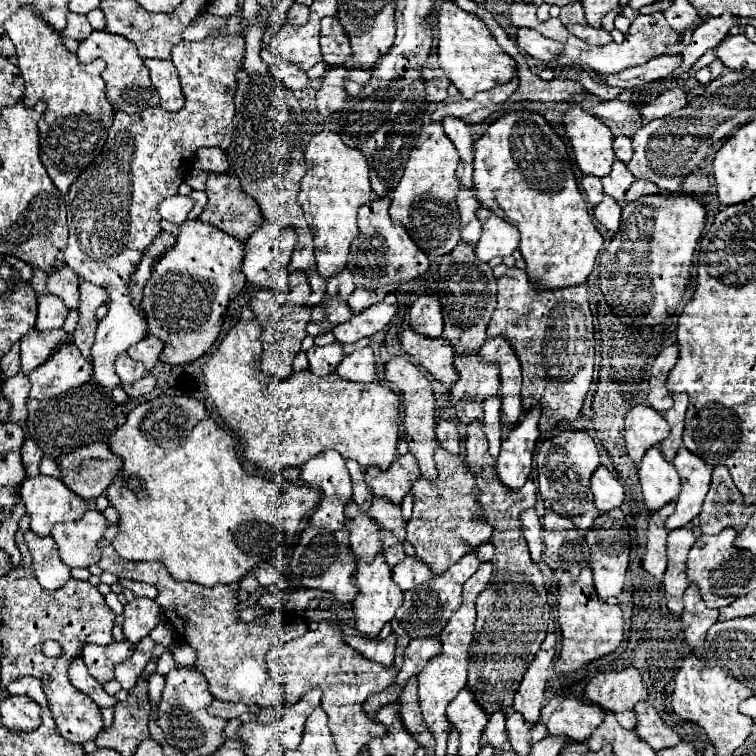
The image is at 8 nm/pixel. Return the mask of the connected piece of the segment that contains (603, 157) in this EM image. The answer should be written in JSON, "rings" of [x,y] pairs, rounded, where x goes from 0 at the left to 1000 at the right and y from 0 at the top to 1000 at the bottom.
{"rings":[[[758,135],[745,151],[745,164],[766,225],[784,233],[806,230],[813,212],[808,172],[763,135]]]}

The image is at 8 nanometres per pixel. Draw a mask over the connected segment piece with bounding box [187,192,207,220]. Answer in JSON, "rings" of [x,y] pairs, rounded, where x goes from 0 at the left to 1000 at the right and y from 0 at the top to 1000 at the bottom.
{"rings":[[[253,254],[253,257],[250,257],[250,262],[255,262],[255,265],[258,265],[258,272],[255,272],[253,283],[247,286],[247,288],[253,291],[253,288],[261,288],[261,286],[266,283],[266,278],[271,275],[271,270],[274,270],[274,259],[271,259],[271,254]]]}

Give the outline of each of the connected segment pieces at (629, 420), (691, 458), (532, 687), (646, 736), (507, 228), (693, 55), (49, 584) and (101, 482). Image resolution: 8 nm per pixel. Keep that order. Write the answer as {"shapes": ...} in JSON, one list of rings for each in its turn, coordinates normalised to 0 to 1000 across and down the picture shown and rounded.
{"shapes":[[[[843,534],[829,545],[824,579],[827,579],[829,601],[840,614],[848,611],[856,593],[872,587],[882,577],[885,577],[885,561],[861,537]]],[[[906,590],[898,593],[890,614],[901,630],[901,653],[896,659],[890,683],[885,683],[880,690],[882,701],[909,696],[927,677],[927,667],[940,638],[940,616],[935,616],[922,601],[906,595]]],[[[713,860],[697,884],[679,926],[679,937],[692,944],[694,955],[713,955],[716,934],[724,923],[724,892],[734,873],[734,860]]],[[[856,926],[843,929],[840,950],[843,950],[843,960],[840,960],[843,974],[851,976],[861,989],[874,992],[880,987],[893,987],[896,981],[901,981],[901,974],[874,952],[872,942],[861,929]]],[[[636,275],[631,278],[631,288],[636,288],[639,310],[628,325],[628,336],[634,344],[647,347],[657,339],[676,339],[676,333],[687,325],[684,302],[660,288],[652,278]]],[[[956,19],[956,21],[938,24],[935,29],[930,29],[930,32],[917,42],[914,58],[901,69],[903,85],[901,85],[888,101],[898,101],[898,98],[903,98],[903,95],[909,95],[909,93],[922,82],[922,77],[933,71],[933,66],[946,63],[946,61],[962,48],[962,40],[964,40],[970,32],[972,32],[970,19]]],[[[41,701],[33,704],[36,725],[44,735],[46,765],[62,780],[81,778],[94,765],[94,751],[86,749],[75,733],[75,720],[67,709],[49,709]]],[[[134,585],[110,590],[107,606],[91,601],[91,606],[81,603],[73,611],[81,622],[83,640],[112,661],[136,653],[163,616],[163,608],[147,598],[144,587],[139,590]]]]}

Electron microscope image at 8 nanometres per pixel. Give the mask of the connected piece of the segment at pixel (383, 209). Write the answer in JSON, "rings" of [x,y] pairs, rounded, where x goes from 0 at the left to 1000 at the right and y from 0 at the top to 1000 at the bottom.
{"rings":[[[512,259],[496,262],[496,265],[491,265],[491,267],[485,267],[475,275],[475,317],[467,320],[467,325],[462,331],[462,341],[459,341],[459,352],[467,357],[470,378],[480,378],[480,381],[488,381],[488,384],[501,384],[501,381],[509,381],[515,373],[533,373],[533,370],[557,365],[567,354],[565,336],[554,325],[549,325],[549,320],[541,315],[538,304],[536,304],[536,299],[528,299],[517,291],[512,275],[515,275],[515,262]]]}

